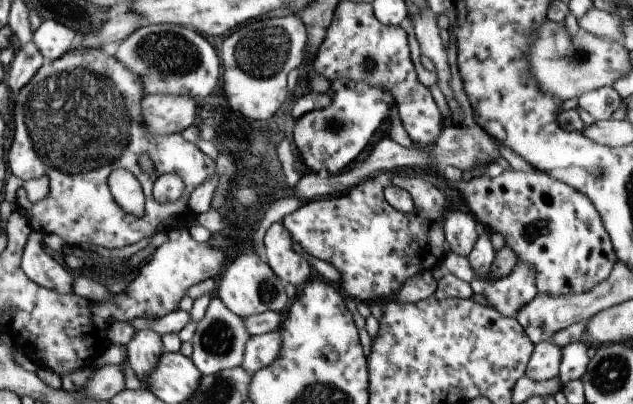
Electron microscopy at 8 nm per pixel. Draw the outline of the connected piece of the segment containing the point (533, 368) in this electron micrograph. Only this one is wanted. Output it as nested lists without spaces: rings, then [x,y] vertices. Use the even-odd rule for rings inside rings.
[[[549,340],[533,345],[533,351],[528,359],[524,376],[534,382],[550,380],[558,376],[561,349]]]

